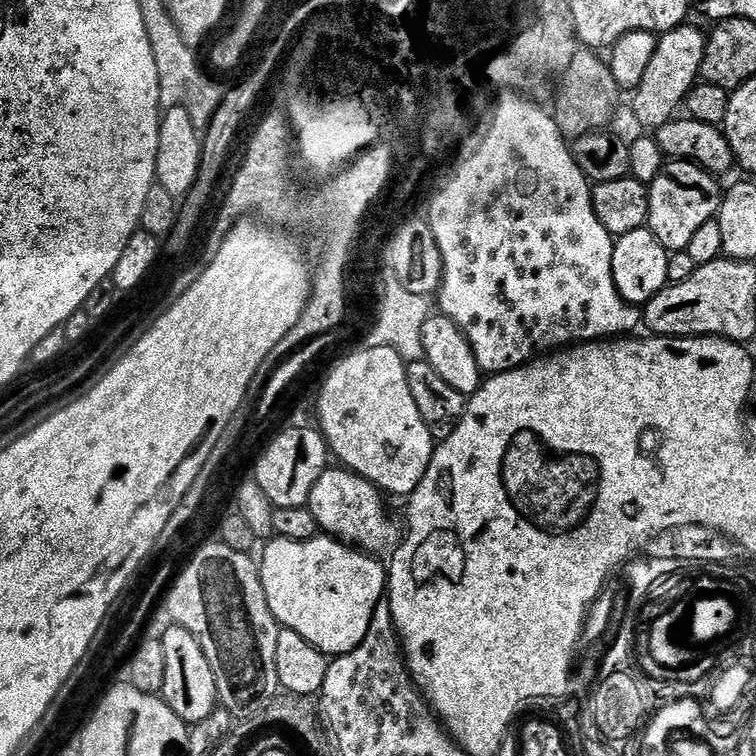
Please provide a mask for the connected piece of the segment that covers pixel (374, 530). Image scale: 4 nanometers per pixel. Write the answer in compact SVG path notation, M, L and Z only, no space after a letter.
M332 466L320 475L306 507L318 521L321 533L369 554L380 554L392 536L392 524L384 509L385 497L366 478L343 466Z

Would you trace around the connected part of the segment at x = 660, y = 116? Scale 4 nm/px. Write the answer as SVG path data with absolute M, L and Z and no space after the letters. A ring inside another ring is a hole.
M681 26L663 33L655 41L654 51L638 86L631 93L632 112L641 129L655 130L673 119L681 111L688 91L698 83L702 58L706 50L706 36L696 28ZM677 111L677 112L676 112ZM649 128L649 129L648 129Z

